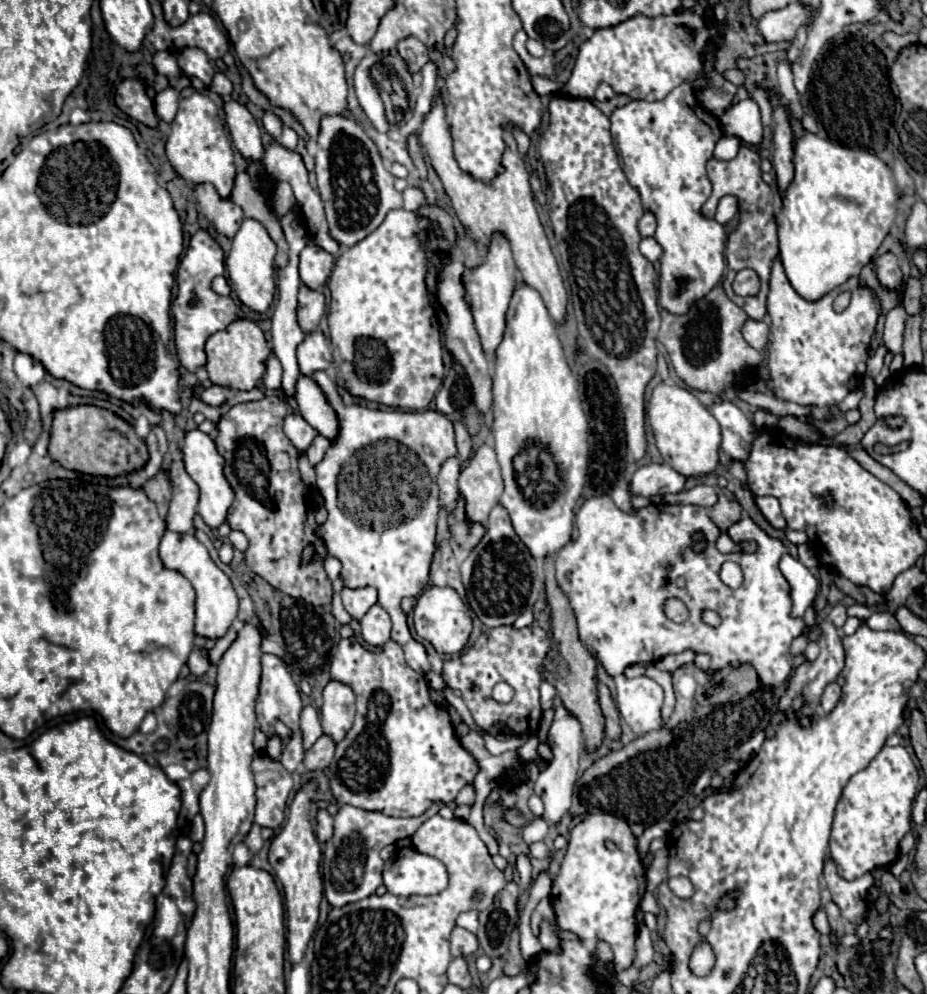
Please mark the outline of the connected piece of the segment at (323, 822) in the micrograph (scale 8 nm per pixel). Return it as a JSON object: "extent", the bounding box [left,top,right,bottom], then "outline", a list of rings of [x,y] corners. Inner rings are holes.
{"extent":[316,810,334,844],"outline":[[[318,810],[318,814],[316,814],[316,838],[320,840],[320,844],[330,840],[332,830],[334,830],[334,820],[328,814],[328,810]]]}

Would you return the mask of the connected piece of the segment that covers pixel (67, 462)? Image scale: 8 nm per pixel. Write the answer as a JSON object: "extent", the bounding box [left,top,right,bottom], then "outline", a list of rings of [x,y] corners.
{"extent":[48,406,148,476],"outline":[[[70,406],[54,410],[52,432],[48,452],[68,470],[78,470],[96,476],[120,476],[138,470],[148,460],[146,442],[134,432],[134,428],[110,410],[100,410],[96,418],[90,418],[94,406]]]}

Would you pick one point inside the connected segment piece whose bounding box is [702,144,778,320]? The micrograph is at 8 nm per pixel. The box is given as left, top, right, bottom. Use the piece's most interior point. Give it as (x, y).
(753, 244)

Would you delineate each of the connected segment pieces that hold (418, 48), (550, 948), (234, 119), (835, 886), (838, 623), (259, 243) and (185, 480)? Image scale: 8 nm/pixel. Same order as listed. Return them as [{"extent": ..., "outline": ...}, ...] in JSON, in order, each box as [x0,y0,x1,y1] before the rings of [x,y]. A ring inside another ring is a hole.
[{"extent":[398,38,430,72],"outline":[[[406,38],[406,40],[402,40],[402,42],[398,44],[398,52],[400,52],[400,56],[406,60],[410,72],[420,72],[422,66],[428,64],[428,60],[430,60],[426,46],[424,46],[420,40],[416,40],[416,38]]]},{"extent":[538,924,560,952],"outline":[[[542,924],[538,940],[540,940],[540,944],[542,944],[542,948],[544,948],[546,952],[558,952],[560,938],[554,934],[554,930],[552,930],[548,924]]]},{"extent":[224,100,264,160],"outline":[[[236,100],[224,104],[226,126],[230,130],[232,142],[246,160],[262,160],[264,146],[260,140],[260,128],[248,108]]]},{"extent":[824,862,874,924],"outline":[[[832,862],[824,866],[824,878],[828,882],[828,890],[832,894],[832,900],[838,904],[842,916],[852,922],[860,924],[866,914],[866,896],[868,888],[872,886],[874,878],[872,874],[864,874],[858,880],[844,880],[840,876],[834,876],[836,868]]]},{"extent":[828,604,846,628],"outline":[[[836,604],[832,610],[830,610],[830,614],[828,614],[828,620],[836,626],[836,628],[842,628],[844,626],[844,622],[846,622],[846,606],[842,606],[842,604]]]},{"extent":[226,218,276,312],"outline":[[[246,218],[240,230],[236,232],[236,236],[232,238],[232,250],[226,258],[226,270],[238,298],[256,312],[266,312],[274,300],[274,292],[276,292],[274,254],[276,254],[276,246],[268,236],[268,230],[258,220]]]},{"extent":[166,460,200,532],"outline":[[[182,460],[172,462],[170,480],[172,480],[174,496],[170,502],[168,516],[166,516],[168,530],[192,532],[194,530],[194,516],[198,512],[198,500],[200,500],[198,484],[188,476]]]}]

